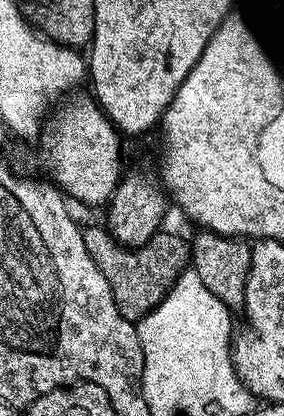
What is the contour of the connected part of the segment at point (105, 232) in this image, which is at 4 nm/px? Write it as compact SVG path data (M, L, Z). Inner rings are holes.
M92 225L89 229L83 230L86 251L94 259L94 263L106 275L110 283L110 291L114 295L114 303L127 321L139 322L140 318L155 306L158 300L158 293L152 290L152 285L160 281L160 269L148 262L148 257L156 257L159 253L180 253L185 252L186 245L179 241L172 233L158 231L147 245L136 248L125 247L117 243L107 228Z

